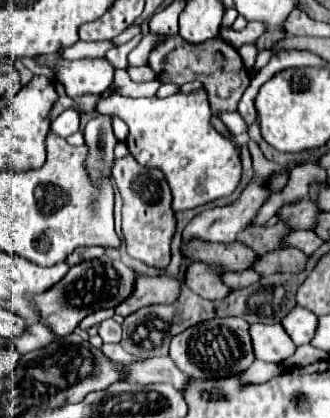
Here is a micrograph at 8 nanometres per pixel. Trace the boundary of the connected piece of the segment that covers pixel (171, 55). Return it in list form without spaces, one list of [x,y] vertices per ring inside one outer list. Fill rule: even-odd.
[[[160,36],[158,46],[150,52],[148,66],[156,72],[156,80],[162,84],[182,86],[186,82],[200,80],[206,88],[208,104],[214,114],[234,112],[246,86],[250,84],[250,74],[244,68],[240,54],[222,38],[212,38],[202,44],[188,44],[182,36]]]

